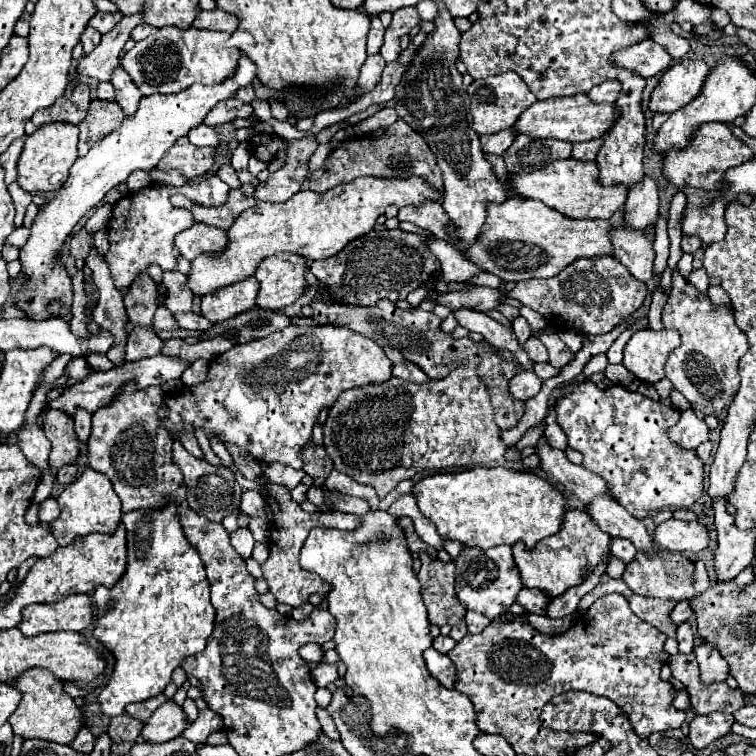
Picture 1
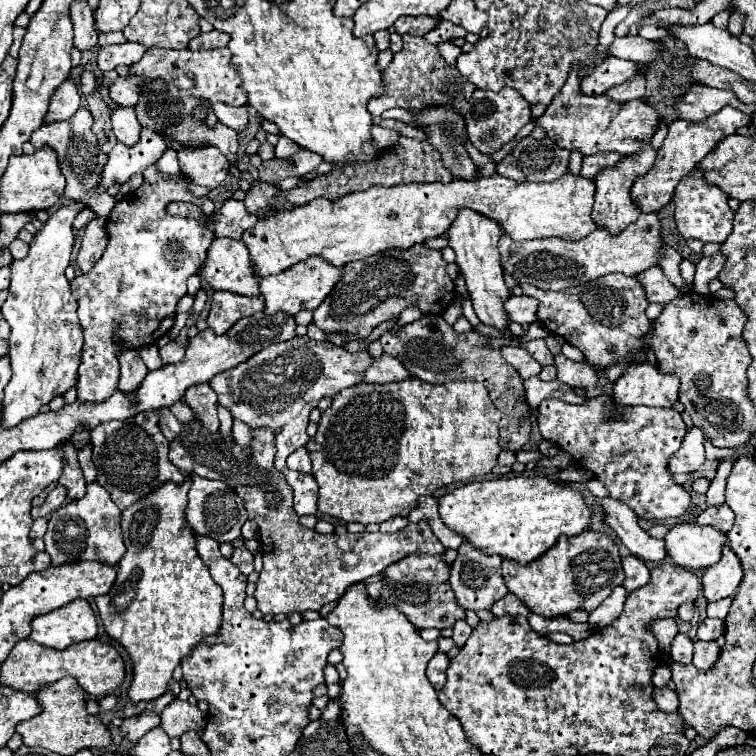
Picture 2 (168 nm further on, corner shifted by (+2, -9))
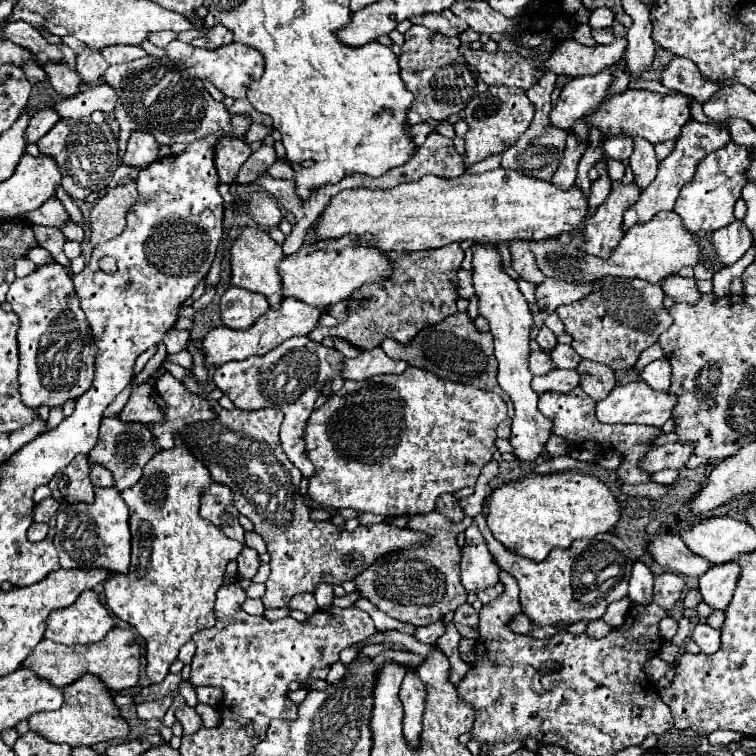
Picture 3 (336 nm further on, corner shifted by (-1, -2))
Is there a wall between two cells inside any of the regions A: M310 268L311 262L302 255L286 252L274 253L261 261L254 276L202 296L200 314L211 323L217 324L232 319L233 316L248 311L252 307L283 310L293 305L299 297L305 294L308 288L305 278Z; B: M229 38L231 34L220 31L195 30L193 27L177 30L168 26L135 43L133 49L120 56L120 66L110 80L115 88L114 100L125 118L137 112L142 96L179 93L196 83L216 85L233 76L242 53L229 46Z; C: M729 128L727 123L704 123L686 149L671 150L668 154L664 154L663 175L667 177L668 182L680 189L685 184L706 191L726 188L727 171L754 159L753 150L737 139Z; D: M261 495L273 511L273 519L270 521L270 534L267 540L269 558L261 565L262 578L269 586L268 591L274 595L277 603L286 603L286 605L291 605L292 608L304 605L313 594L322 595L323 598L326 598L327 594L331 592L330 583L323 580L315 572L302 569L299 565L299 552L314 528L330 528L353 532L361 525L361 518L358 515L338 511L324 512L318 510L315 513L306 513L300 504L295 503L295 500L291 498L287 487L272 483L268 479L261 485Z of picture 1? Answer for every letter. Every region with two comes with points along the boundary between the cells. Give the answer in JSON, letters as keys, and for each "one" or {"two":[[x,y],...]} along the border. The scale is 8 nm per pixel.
{"A":{"two":[[255,276],[259,283],[255,300],[256,306]]},"B":{"two":[[120,65],[131,80],[142,95]]},"C":"one","D":"one"}

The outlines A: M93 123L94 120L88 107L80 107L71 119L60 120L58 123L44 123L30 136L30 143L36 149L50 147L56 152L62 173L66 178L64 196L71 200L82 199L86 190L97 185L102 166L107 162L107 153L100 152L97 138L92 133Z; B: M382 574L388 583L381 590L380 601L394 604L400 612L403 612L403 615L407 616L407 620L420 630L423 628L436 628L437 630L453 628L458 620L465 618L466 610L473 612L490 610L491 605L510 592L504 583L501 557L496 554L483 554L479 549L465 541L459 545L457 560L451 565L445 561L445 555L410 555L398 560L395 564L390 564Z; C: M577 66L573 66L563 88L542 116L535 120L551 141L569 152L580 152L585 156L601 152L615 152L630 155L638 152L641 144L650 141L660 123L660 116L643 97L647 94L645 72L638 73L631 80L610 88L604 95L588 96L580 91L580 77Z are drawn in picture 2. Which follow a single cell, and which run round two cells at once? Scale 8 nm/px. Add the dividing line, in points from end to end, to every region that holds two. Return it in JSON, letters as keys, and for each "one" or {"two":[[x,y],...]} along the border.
{"A":"one","B":{"two":[[450,565],[448,583],[454,598],[465,610]]},"C":{"two":[[604,95],[615,101],[642,98]]}}

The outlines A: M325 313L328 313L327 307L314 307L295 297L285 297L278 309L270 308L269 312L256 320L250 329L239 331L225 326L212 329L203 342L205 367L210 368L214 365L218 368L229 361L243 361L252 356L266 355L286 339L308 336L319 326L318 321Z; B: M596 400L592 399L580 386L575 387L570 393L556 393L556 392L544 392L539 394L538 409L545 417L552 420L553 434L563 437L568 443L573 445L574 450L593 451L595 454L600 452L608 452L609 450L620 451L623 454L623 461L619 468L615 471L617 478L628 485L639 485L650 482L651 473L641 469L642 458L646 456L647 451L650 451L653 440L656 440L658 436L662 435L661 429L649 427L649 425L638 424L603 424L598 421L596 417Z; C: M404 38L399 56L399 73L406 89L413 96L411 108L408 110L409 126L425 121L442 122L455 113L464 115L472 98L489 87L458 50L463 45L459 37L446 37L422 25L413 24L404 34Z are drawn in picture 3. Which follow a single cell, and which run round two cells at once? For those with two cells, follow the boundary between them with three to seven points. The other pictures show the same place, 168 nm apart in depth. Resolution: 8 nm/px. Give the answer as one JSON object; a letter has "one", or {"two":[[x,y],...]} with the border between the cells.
{"A":"one","B":"one","C":"one"}

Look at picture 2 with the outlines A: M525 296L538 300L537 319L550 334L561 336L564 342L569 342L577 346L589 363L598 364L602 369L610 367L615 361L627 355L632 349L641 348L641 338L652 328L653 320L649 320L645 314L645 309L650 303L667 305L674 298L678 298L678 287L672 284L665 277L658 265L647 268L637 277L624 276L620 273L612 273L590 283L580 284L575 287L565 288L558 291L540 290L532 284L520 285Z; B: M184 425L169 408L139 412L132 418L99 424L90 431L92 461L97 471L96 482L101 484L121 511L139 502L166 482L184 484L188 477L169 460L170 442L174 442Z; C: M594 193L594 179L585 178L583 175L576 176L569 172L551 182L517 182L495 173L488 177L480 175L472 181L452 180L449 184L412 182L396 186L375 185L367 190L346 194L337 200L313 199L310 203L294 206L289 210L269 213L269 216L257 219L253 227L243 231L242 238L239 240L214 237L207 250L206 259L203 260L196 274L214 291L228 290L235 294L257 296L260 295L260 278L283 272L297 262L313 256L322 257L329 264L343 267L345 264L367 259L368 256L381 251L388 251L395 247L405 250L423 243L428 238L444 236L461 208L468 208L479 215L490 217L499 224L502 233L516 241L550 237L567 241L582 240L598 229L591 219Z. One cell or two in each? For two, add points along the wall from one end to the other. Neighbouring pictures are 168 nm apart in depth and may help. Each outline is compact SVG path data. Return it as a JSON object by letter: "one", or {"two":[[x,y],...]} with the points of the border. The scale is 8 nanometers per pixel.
{"A":{"two":[[636,277],[646,299],[650,302]]},"B":{"two":[[160,409],[158,411],[158,428],[169,443]]},"C":{"two":[[241,239],[248,251],[251,270],[259,278]]}}

